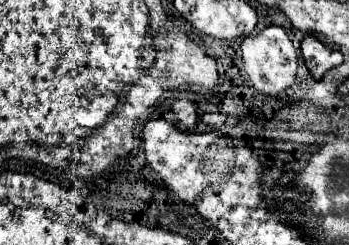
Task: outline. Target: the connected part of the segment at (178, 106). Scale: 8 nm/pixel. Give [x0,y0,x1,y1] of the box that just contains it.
[172,101,197,127]

